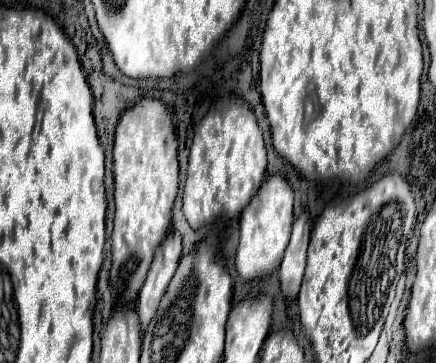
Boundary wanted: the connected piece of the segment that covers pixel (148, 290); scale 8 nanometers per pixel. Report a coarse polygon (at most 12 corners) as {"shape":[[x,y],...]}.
{"shape":[[180,234],[160,244],[138,296],[142,332],[178,268]]}

